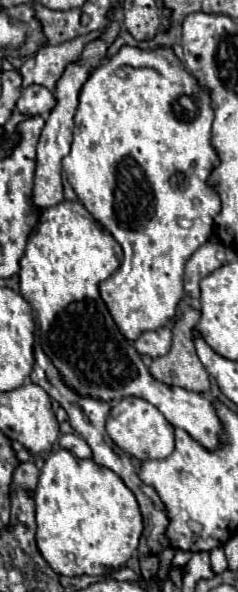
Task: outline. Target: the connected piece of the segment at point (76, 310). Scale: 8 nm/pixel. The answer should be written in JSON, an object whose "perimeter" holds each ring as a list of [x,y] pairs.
{"perimeter":[[[60,202],[54,208],[46,208],[26,246],[26,254],[20,260],[20,294],[32,304],[36,310],[36,318],[40,322],[40,346],[46,352],[46,356],[52,360],[56,370],[62,376],[62,382],[70,386],[76,394],[88,396],[88,398],[98,398],[102,402],[114,402],[126,396],[138,396],[154,404],[166,420],[174,428],[186,430],[194,440],[198,440],[204,448],[214,450],[220,442],[220,432],[222,424],[220,418],[214,412],[212,400],[204,394],[190,392],[178,386],[166,386],[158,380],[152,378],[148,368],[144,366],[138,350],[134,350],[134,344],[122,336],[118,326],[114,324],[104,300],[100,298],[98,286],[102,280],[106,280],[118,266],[122,250],[118,242],[112,238],[112,234],[92,218],[92,214],[78,202]]]}

